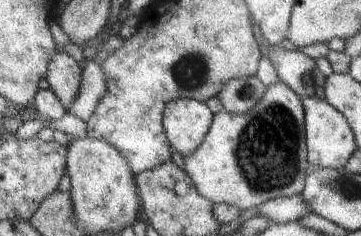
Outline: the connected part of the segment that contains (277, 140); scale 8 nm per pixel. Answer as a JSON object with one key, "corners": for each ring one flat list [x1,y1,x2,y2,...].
{"corners":[[282,81,269,85,265,98,247,114,229,111,215,114,205,142,191,156,184,157,185,172,205,198,214,203,235,205,241,210,259,207,273,199,301,195,311,167,304,102,293,88]]}

